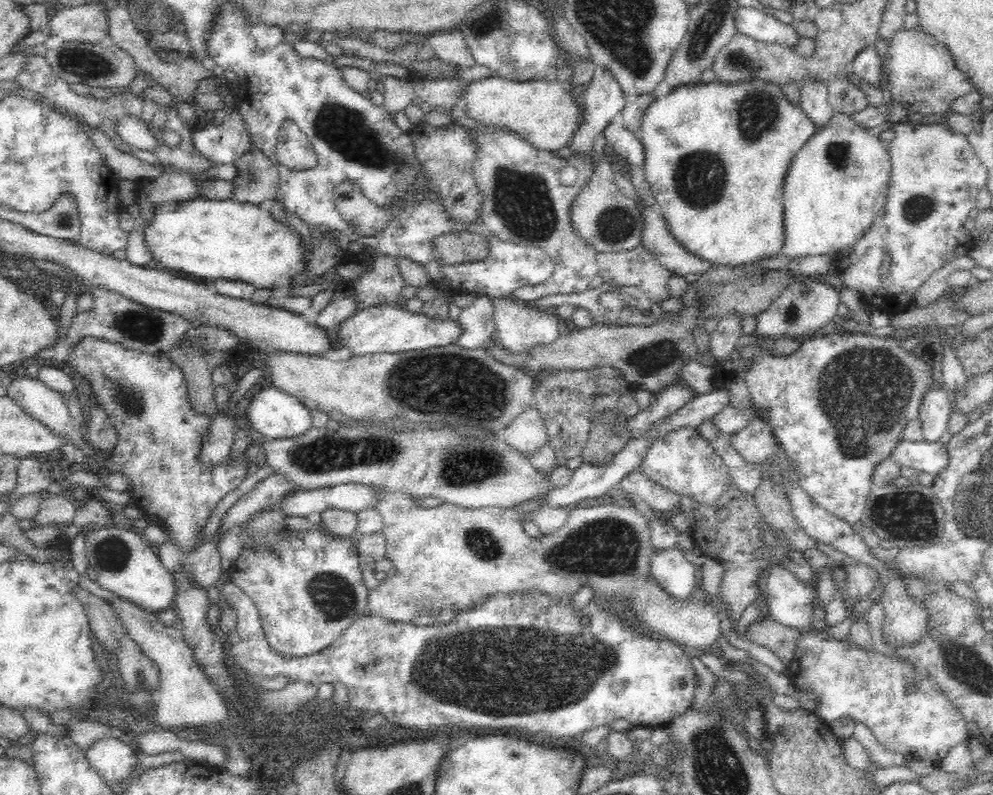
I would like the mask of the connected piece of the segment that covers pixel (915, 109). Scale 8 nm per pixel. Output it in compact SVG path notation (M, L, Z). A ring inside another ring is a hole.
M921 27L896 30L888 41L887 50L882 60L888 72L891 97L909 114L946 117L953 113L950 104L975 88L971 78L956 66L948 47L926 34Z

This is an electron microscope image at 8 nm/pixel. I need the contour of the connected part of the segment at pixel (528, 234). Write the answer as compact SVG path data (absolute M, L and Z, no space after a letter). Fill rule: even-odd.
M479 123L480 126L476 130L469 130L472 144L476 145L476 150L472 154L472 170L476 184L483 194L478 221L493 234L494 239L541 248L554 263L552 276L546 281L534 286L517 288L510 295L528 303L552 294L584 292L598 272L596 265L598 252L591 242L575 230L571 219L571 206L579 192L594 177L596 157L592 154L573 153L567 158L560 158L552 151L540 150L514 130L500 127L499 123Z

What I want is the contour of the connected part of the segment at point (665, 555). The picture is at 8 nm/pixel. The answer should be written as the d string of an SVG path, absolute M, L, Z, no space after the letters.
M676 545L668 550L656 550L652 547L649 559L651 575L660 586L674 598L689 600L688 596L696 585L694 571L698 567L688 562L684 557L684 550Z

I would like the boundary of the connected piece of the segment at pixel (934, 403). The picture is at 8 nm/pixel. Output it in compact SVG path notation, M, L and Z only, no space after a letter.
M936 389L926 394L919 414L923 426L923 438L928 442L938 441L948 428L952 410L953 398L946 389Z

